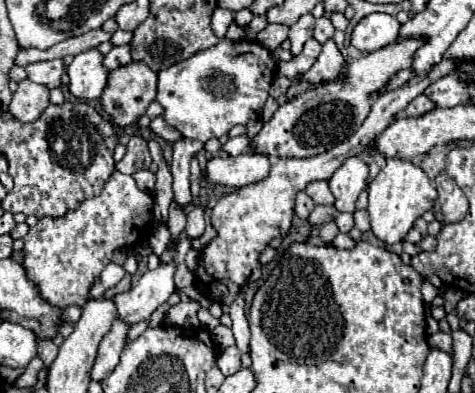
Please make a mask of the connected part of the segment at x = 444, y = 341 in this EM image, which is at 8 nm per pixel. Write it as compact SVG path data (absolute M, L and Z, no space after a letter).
M435 333L429 337L429 345L435 349L451 353L451 335L449 333Z

